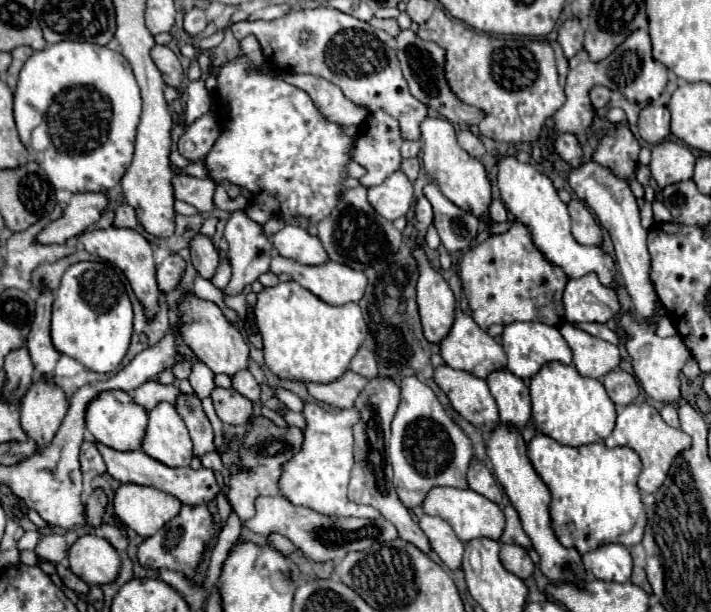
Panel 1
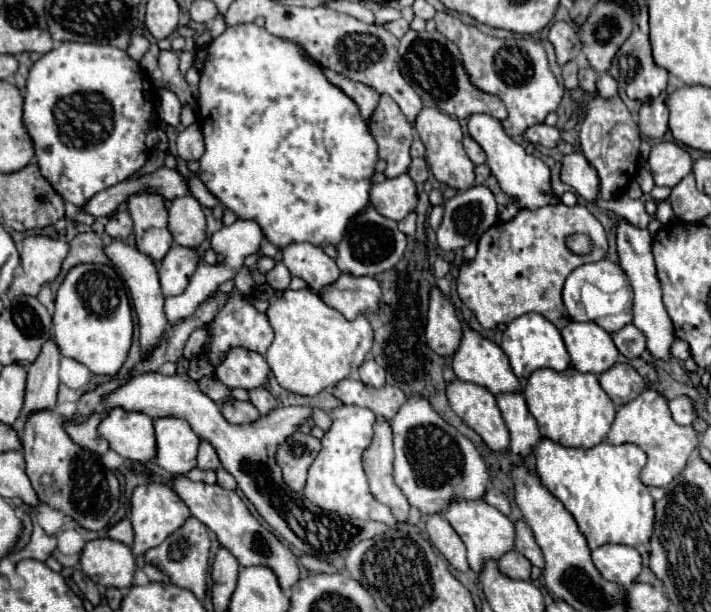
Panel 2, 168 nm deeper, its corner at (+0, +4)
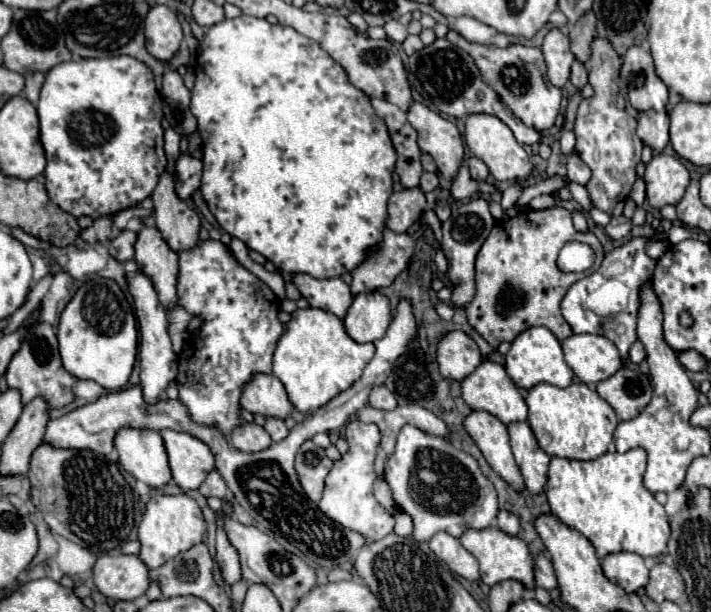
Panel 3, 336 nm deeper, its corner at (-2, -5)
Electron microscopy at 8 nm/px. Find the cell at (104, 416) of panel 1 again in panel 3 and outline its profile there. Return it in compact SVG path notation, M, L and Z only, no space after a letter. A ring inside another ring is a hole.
M124 428L116 434L114 446L120 454L120 464L136 480L148 484L150 488L170 484L172 474L160 432Z

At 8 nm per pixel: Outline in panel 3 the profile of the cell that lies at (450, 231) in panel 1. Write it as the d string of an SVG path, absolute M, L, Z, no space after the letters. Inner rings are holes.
M484 198L460 204L456 208L452 208L452 216L442 224L442 250L448 258L448 278L452 280L452 304L458 308L466 308L470 304L470 300L474 298L474 258L482 246L482 242L488 238L492 226L494 226L494 218L488 210L488 202Z

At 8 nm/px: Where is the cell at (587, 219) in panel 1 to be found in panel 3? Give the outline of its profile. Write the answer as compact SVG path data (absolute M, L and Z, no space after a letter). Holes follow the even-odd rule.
M560 206L554 208L546 208L546 210L524 210L520 214L516 214L510 220L502 220L498 222L486 242L482 244L478 256L476 256L476 296L474 300L466 306L466 316L470 326L492 346L498 348L500 342L512 342L520 332L524 332L526 328L532 326L544 326L548 330L552 330L552 334L562 342L564 338L572 336L572 328L568 326L568 322L562 318L560 314L560 302L566 294L566 290L578 282L580 278L586 278L590 272L580 272L580 274L566 274L560 272L556 266L556 258L560 248L566 242L586 242L594 254L596 254L596 262L594 262L594 270L600 268L602 258L604 258L604 250L598 242L598 238L592 232L576 232L572 226L572 214Z

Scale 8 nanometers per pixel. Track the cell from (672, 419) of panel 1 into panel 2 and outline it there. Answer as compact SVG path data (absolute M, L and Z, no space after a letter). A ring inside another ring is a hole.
M676 397L676 399L670 399L668 401L670 405L670 413L672 413L672 419L678 423L678 425L690 425L694 421L694 407L692 407L692 401L688 397Z

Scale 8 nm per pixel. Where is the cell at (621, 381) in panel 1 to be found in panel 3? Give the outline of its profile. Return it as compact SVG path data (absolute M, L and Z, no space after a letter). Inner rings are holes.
M624 366L614 376L598 382L596 392L614 408L620 420L636 418L652 398L648 376L630 366Z

